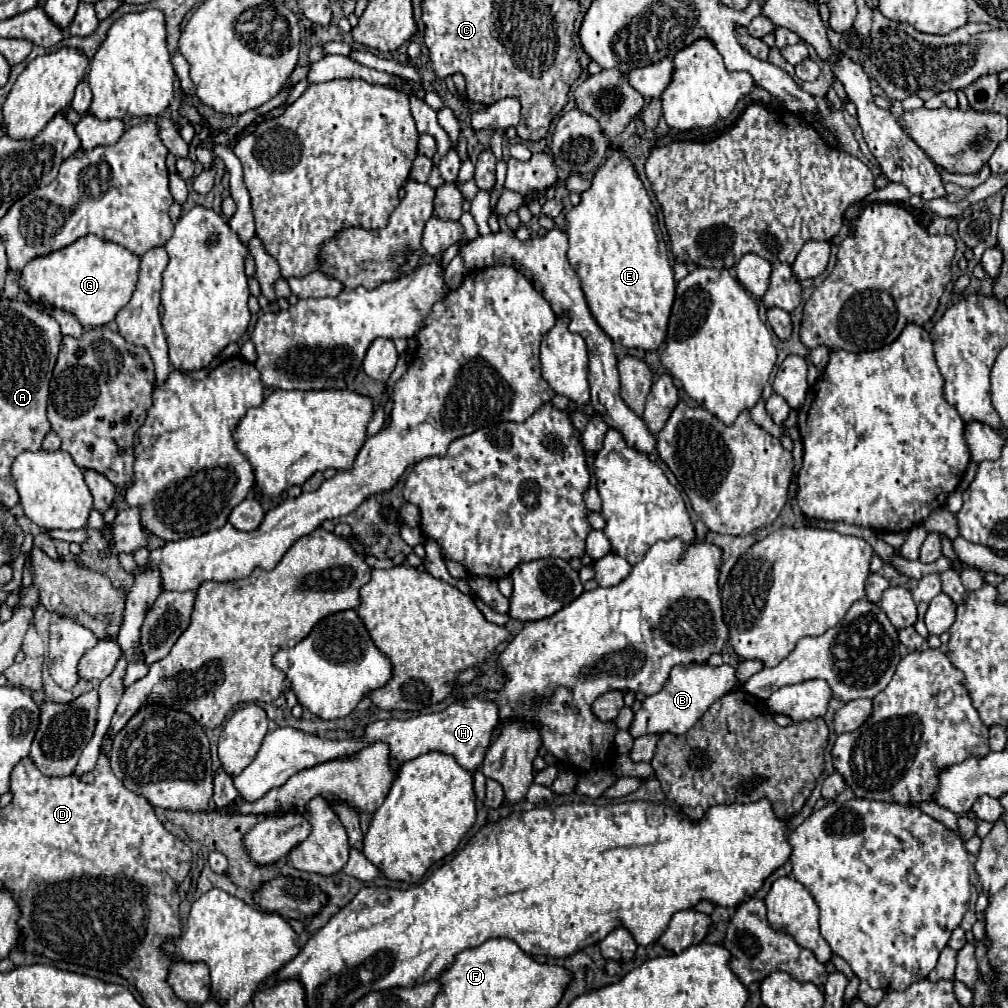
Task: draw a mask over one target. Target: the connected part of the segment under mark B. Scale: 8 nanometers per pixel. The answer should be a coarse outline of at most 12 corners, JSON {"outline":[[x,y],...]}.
{"outline":[[676,665],[630,727],[686,733],[740,685],[736,667]]}

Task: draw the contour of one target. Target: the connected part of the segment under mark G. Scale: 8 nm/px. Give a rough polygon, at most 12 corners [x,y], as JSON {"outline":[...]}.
{"outline":[[86,235],[34,257],[18,285],[88,329],[132,297],[140,259]]}

